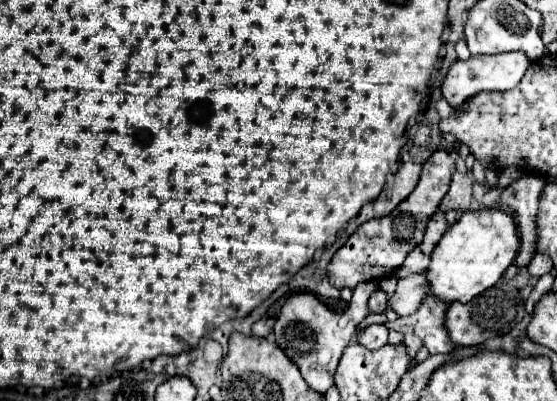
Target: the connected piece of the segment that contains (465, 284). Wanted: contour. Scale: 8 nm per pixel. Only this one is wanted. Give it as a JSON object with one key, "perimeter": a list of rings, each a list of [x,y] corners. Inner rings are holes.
{"perimeter":[[[492,209],[466,211],[438,241],[432,253],[430,265],[426,269],[430,295],[448,305],[454,301],[468,303],[482,291],[496,285],[496,281],[514,261],[518,249],[520,249],[520,237],[512,215]]]}

